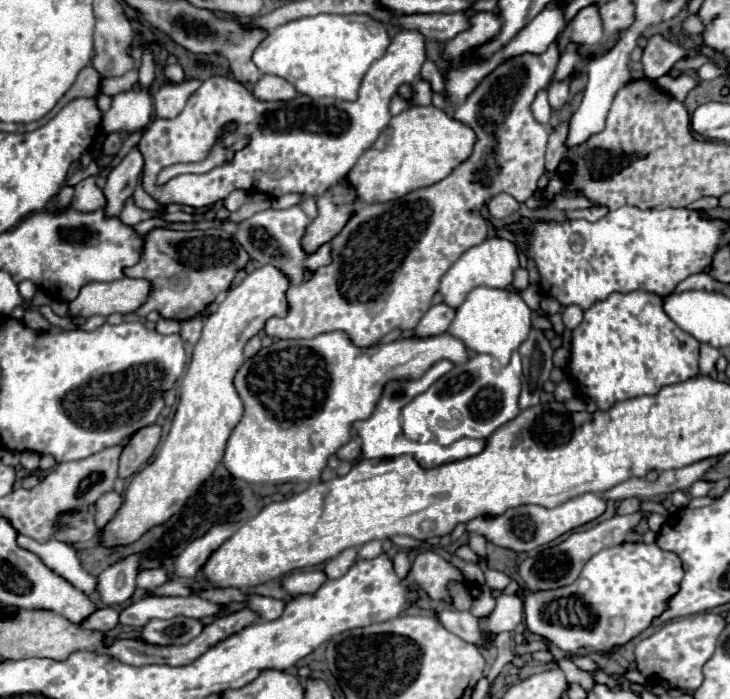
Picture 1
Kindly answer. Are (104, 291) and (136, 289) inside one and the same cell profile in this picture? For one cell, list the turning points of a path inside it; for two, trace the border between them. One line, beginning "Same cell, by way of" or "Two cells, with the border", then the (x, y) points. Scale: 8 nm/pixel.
Same cell, by way of (120, 289)

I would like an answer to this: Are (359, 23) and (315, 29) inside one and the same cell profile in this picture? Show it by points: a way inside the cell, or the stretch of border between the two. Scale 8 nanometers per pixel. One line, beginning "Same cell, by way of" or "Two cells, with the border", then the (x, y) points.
Same cell, by way of (316, 35)

